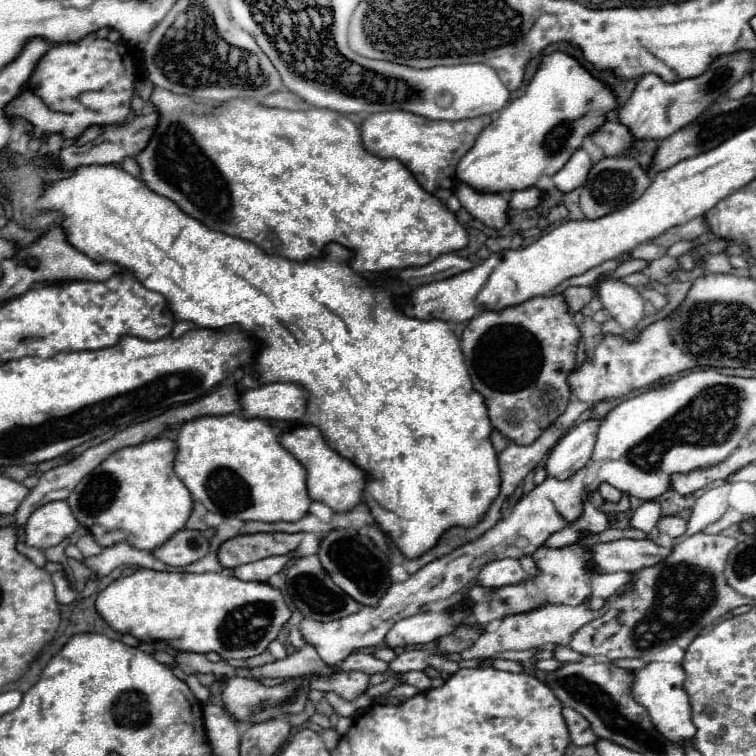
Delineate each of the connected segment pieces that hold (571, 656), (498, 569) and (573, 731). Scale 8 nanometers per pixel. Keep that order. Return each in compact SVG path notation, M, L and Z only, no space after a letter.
M553 645L553 659L561 661L561 663L567 663L567 661L581 661L583 655L569 649L569 647L561 647L561 645Z
M497 559L497 561L487 563L479 571L475 583L497 589L497 587L505 587L505 585L517 585L523 579L525 579L525 571L521 569L517 559Z
M563 707L563 719L565 719L565 725L569 729L569 737L571 737L573 745L591 745L597 741L587 719L583 715L575 713L575 709Z

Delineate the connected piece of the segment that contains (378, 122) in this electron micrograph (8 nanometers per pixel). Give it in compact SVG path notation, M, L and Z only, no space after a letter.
M385 111L371 113L361 123L361 137L363 147L371 155L401 161L413 173L419 185L433 193L437 189L451 189L455 185L455 167L459 159L475 145L479 133L489 123L489 115L463 121L431 121L407 111Z

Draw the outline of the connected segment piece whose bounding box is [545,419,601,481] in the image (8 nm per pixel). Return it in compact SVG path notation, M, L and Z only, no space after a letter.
M587 419L587 421L571 427L549 453L549 459L545 463L547 477L565 481L573 473L583 469L587 465L587 461L591 459L599 425L601 425L601 421Z

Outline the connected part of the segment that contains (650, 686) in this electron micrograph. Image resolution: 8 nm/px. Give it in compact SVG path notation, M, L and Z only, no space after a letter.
M649 663L647 667L633 671L633 675L635 675L633 697L635 697L635 701L639 701L649 711L655 727L673 743L689 741L695 735L695 725L691 723L691 705L689 705L685 689L683 689L685 673L683 673L681 665Z

